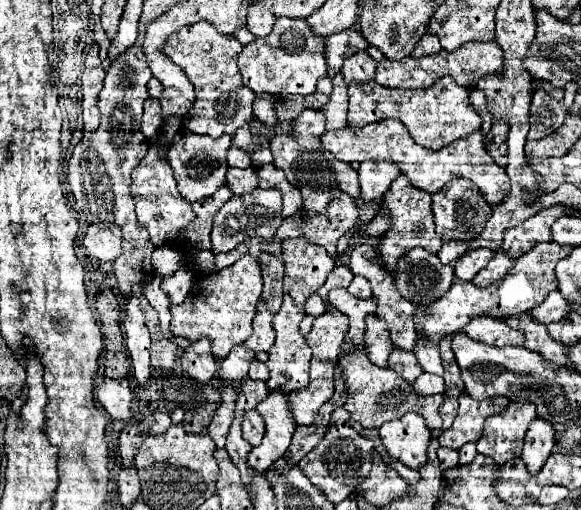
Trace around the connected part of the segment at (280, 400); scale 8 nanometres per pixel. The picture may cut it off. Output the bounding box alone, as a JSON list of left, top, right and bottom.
[247,393,297,473]

